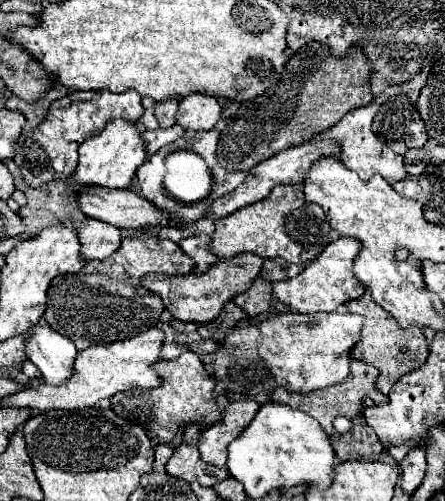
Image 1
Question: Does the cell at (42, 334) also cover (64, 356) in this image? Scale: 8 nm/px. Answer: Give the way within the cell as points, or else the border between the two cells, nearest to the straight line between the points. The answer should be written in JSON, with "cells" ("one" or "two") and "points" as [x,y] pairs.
{"cells":"one","points":[[52,346]]}

